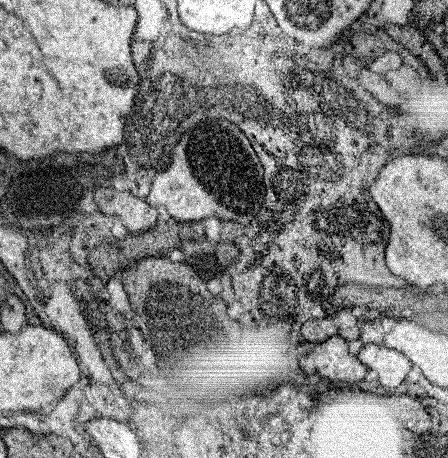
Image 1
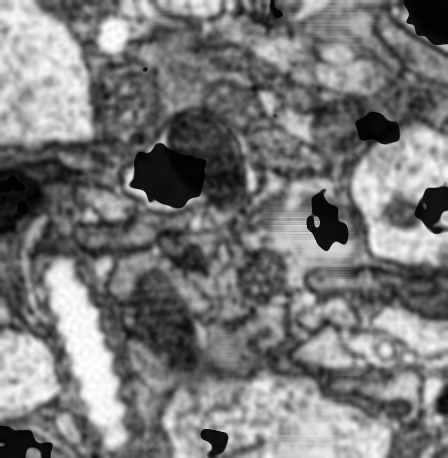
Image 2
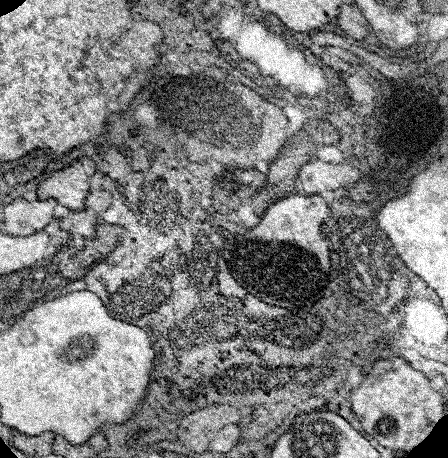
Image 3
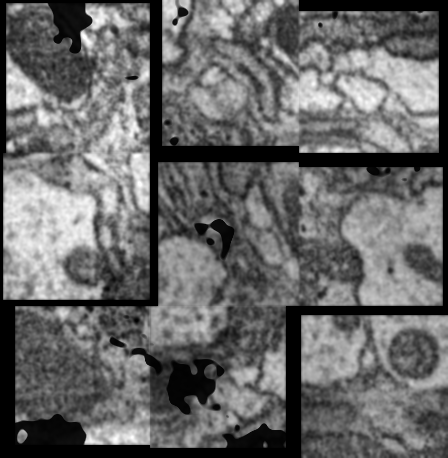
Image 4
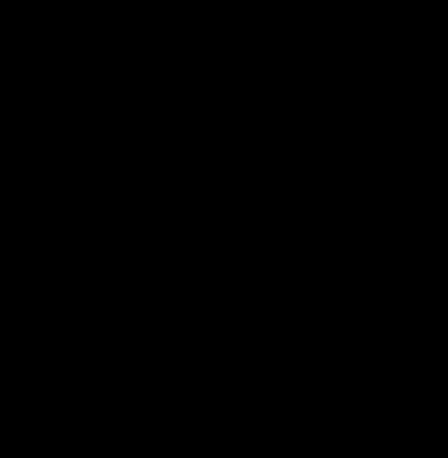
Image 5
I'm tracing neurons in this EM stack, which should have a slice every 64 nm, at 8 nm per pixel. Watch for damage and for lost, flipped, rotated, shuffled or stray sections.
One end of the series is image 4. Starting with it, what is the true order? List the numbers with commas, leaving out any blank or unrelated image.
4, 1, 3, 2

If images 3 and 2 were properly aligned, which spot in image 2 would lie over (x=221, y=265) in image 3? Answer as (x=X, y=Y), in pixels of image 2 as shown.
(x=249, y=200)

